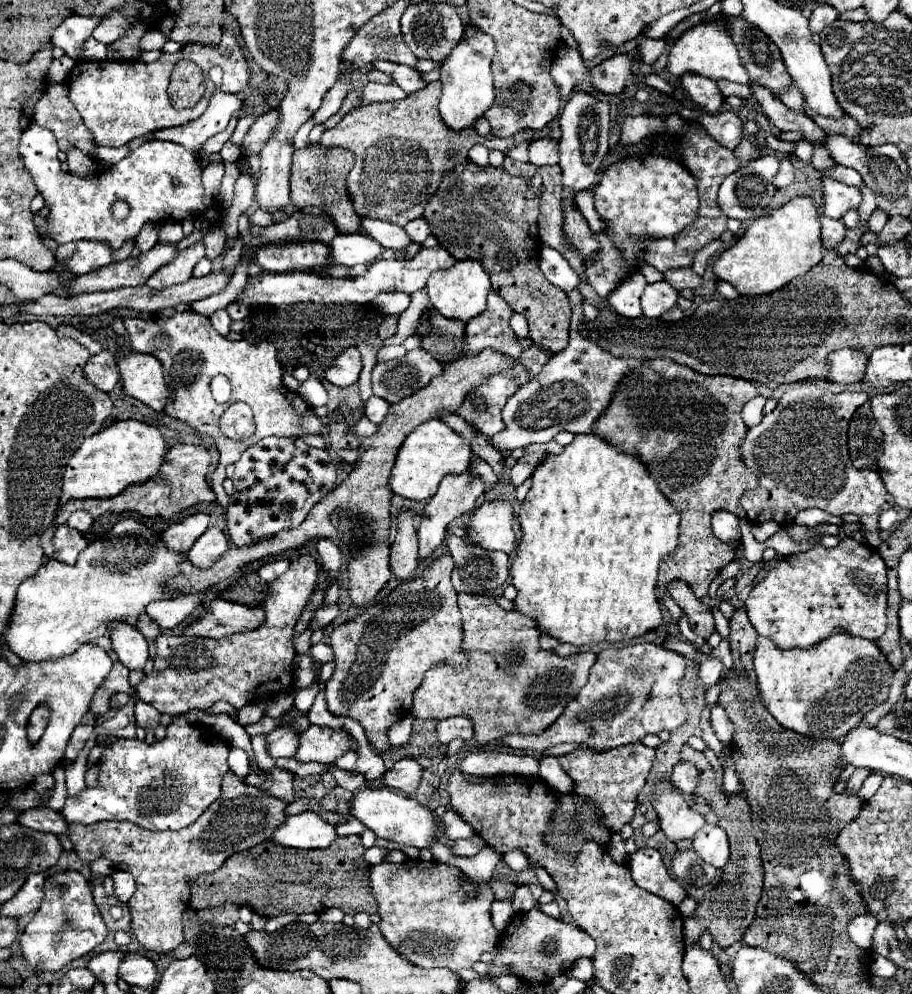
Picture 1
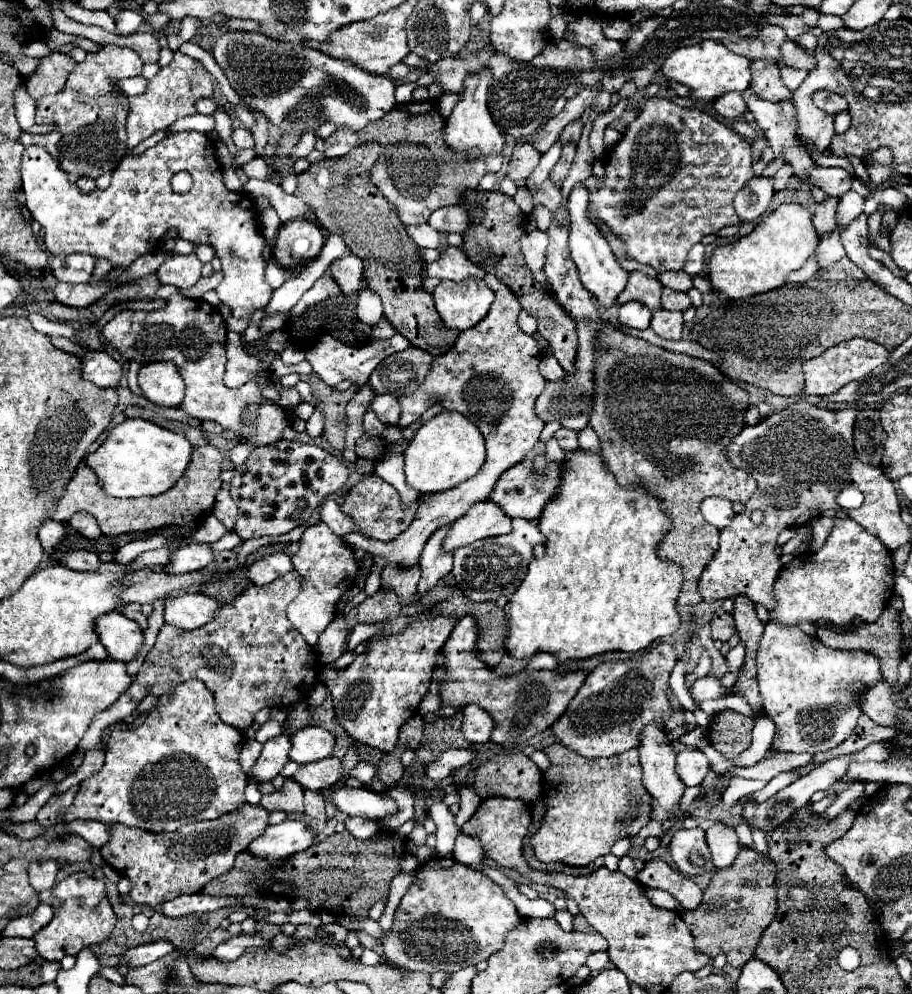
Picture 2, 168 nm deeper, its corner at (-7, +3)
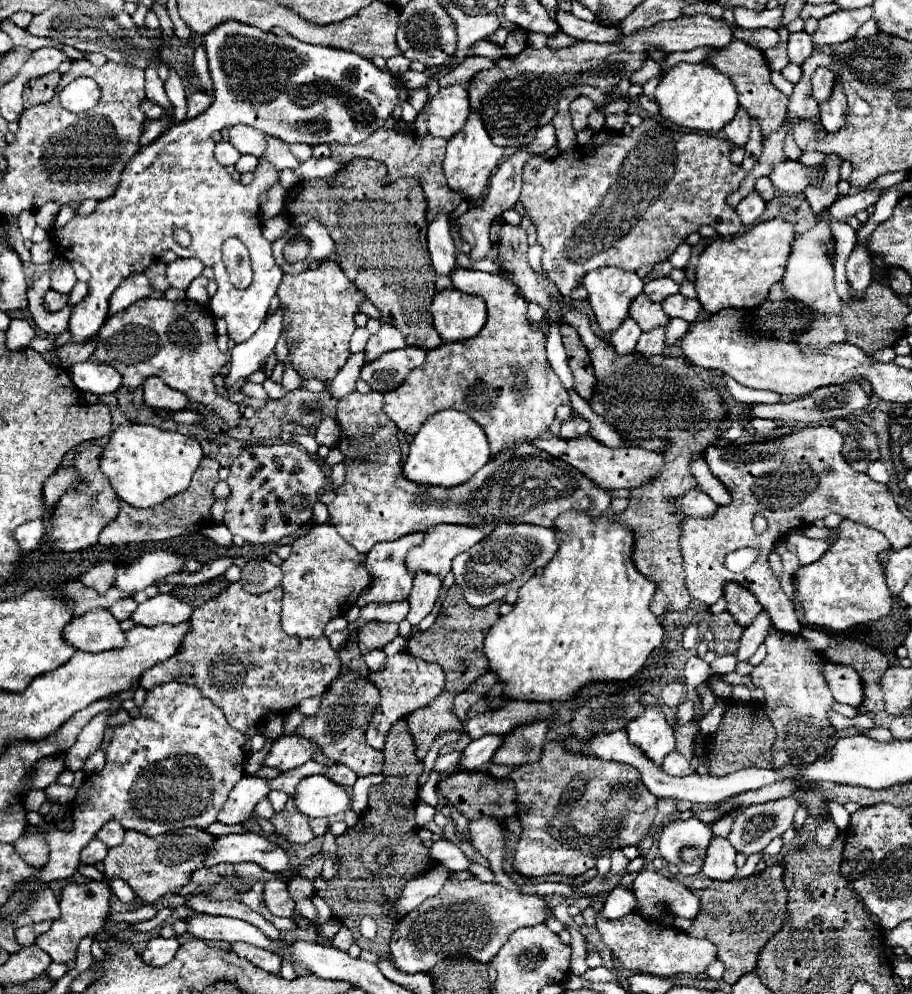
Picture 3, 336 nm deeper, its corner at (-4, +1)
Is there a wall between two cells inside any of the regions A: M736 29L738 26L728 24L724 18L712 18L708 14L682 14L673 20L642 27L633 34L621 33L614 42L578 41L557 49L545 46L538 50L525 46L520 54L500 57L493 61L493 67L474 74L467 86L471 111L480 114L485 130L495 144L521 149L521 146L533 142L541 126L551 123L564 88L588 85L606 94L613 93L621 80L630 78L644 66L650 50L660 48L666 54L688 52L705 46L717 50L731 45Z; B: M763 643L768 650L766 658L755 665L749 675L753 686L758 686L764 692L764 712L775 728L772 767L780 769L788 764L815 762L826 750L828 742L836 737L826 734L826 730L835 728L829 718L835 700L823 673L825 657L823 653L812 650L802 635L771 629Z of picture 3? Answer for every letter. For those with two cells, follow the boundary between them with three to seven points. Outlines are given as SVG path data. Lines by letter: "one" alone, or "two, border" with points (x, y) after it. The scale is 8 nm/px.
A: one
B: one

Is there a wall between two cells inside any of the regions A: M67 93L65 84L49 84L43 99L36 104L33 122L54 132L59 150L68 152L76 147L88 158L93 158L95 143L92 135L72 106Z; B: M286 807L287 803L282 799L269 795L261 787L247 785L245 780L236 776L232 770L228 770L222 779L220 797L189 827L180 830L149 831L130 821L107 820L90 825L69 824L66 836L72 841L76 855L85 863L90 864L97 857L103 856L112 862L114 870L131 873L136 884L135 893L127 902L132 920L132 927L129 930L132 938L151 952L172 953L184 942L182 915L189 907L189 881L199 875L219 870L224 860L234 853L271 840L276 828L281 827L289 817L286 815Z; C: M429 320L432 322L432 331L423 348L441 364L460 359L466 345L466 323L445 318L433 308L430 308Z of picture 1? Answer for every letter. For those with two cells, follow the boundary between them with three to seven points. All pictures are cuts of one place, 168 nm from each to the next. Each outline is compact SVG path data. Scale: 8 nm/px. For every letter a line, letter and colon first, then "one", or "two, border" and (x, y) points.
A: one
B: one
C: one

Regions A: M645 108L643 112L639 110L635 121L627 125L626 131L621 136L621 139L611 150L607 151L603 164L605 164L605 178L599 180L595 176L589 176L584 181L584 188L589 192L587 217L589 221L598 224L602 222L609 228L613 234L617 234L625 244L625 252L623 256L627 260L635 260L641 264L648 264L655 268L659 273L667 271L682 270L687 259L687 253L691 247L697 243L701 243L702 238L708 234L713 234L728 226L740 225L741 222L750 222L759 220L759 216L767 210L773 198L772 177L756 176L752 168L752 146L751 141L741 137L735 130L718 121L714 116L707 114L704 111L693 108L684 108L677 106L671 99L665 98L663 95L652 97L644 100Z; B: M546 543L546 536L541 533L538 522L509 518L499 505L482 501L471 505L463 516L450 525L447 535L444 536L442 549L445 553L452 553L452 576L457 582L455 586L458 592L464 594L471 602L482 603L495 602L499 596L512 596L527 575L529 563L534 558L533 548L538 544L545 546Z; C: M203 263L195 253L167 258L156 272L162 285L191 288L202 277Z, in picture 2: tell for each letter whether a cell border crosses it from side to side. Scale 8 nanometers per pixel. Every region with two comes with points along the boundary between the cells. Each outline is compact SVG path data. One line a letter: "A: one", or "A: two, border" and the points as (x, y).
A: two, border (755, 176), (733, 198), (734, 209), (742, 221)
B: two, border (512, 518), (511, 528), (506, 533), (476, 539), (452, 553)
C: one

